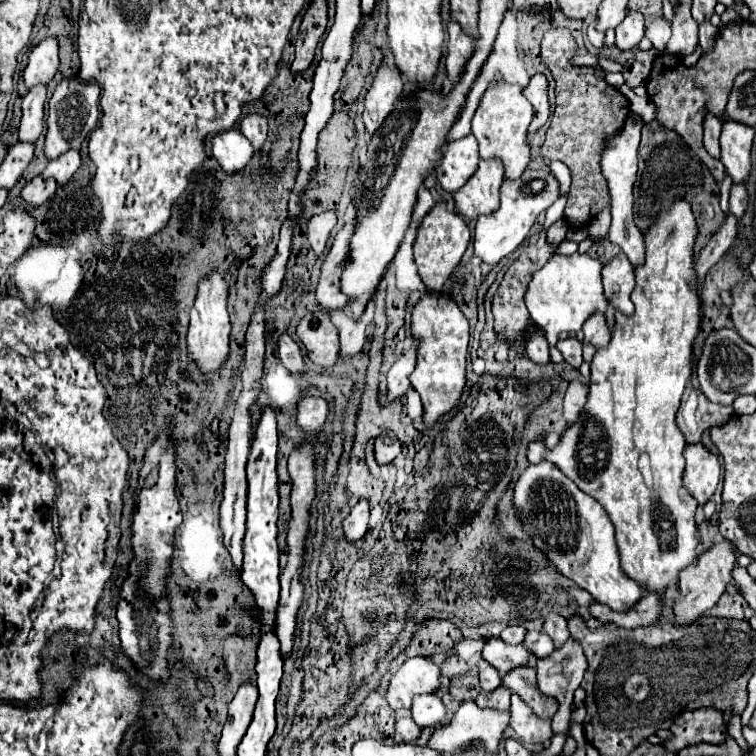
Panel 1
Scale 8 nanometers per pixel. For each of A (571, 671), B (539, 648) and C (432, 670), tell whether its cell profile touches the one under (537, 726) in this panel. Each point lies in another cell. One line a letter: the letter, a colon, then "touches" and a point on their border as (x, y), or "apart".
A: touches (551, 728)
B: apart
C: apart

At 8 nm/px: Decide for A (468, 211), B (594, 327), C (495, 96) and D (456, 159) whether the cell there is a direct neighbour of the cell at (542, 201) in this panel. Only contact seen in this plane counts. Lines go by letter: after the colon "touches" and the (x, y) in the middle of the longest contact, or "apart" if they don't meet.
A: touches (498, 204)
B: apart
C: touches (517, 177)
D: apart

